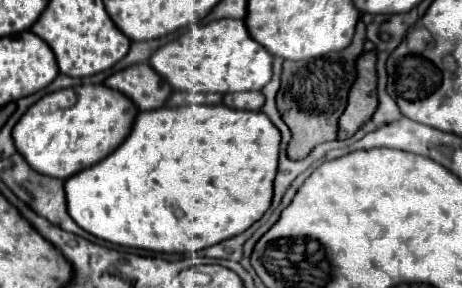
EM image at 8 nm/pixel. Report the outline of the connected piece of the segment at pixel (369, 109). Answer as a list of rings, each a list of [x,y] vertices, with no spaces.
[[[367,51],[357,57],[357,77],[349,91],[347,109],[339,119],[339,139],[349,139],[377,109],[377,75],[375,75],[377,53]]]

